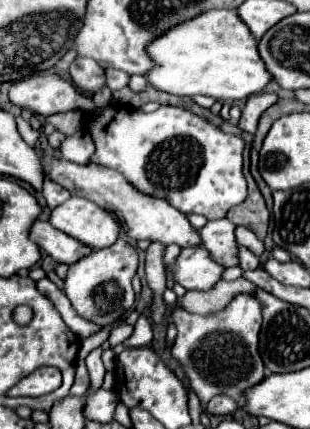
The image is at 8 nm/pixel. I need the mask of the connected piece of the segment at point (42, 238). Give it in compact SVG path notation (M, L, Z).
M37 220L31 228L31 240L35 244L39 244L39 248L43 248L53 260L63 262L63 264L75 264L77 260L85 258L87 254L91 254L91 248L81 244L79 240L71 238L69 234L53 228L49 222Z

